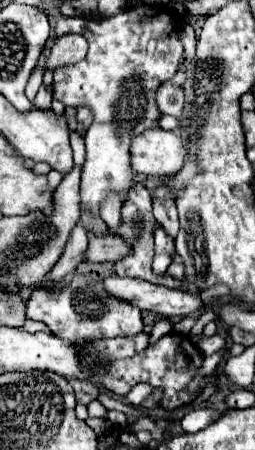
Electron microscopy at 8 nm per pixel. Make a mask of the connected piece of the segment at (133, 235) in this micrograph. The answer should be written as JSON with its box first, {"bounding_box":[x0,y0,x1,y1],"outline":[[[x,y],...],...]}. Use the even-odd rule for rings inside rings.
{"bounding_box":[116,184,180,288],"outline":[[[136,184],[136,186],[132,186],[132,190],[128,192],[128,198],[124,200],[124,206],[122,206],[122,224],[116,230],[116,234],[120,234],[122,238],[126,238],[132,244],[134,250],[132,250],[130,256],[126,256],[126,258],[122,258],[122,260],[116,262],[116,274],[118,276],[128,276],[128,278],[142,278],[142,280],[148,280],[152,284],[164,284],[168,288],[176,288],[176,286],[180,286],[180,280],[174,280],[168,274],[156,276],[152,272],[152,268],[150,268],[152,256],[154,256],[152,224],[154,224],[154,216],[152,216],[152,194],[142,184]]]}

